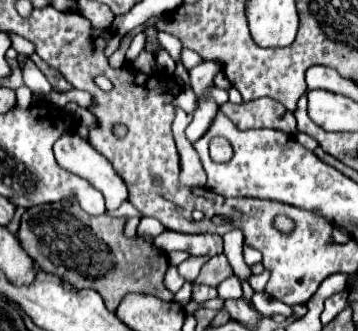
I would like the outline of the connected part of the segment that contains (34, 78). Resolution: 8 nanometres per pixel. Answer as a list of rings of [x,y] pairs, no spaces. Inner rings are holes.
[[[26,57],[24,61],[20,61],[20,69],[22,69],[24,85],[32,93],[50,93],[52,91],[52,85],[46,81],[46,77],[40,73],[40,69],[34,65],[34,61],[30,57]]]

